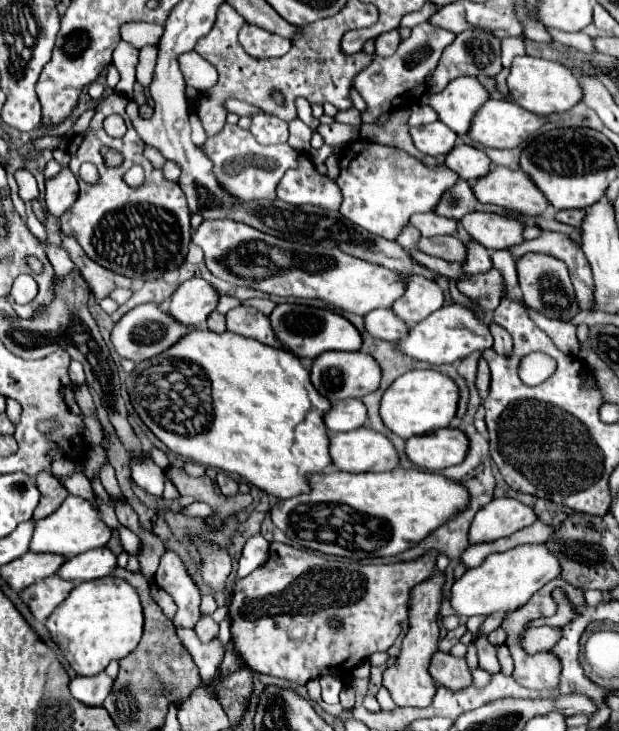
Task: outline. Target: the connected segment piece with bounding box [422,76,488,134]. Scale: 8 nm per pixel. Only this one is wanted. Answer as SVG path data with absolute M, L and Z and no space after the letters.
M462 76L450 82L438 94L424 94L422 102L436 110L438 120L452 128L456 134L466 134L474 110L488 100L488 92L472 76Z

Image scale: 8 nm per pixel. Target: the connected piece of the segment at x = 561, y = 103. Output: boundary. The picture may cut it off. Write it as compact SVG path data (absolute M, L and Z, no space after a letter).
M516 56L512 60L510 76L506 82L514 102L536 116L548 116L552 112L568 112L576 102L582 100L578 82L564 64L534 58L534 56Z

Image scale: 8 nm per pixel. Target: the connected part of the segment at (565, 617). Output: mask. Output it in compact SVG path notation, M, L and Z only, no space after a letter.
M556 588L554 590L554 600L558 604L558 612L552 616L552 618L540 618L540 620L534 620L530 626L542 626L542 624L550 624L550 626L566 626L566 622L572 622L574 616L576 616L576 608L572 606L572 602L568 600L568 596L564 594L562 588Z

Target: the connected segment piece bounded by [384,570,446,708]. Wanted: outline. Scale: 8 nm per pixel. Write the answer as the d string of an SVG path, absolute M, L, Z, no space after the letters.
M436 570L430 578L426 578L422 584L414 586L410 592L410 628L402 640L402 652L394 666L386 668L384 672L384 686L390 690L392 700L398 706L428 706L430 698L434 696L434 690L438 688L428 674L428 664L432 654L438 650L438 638L440 638L440 628L438 628L438 612L442 604L442 588L444 588L444 572Z

